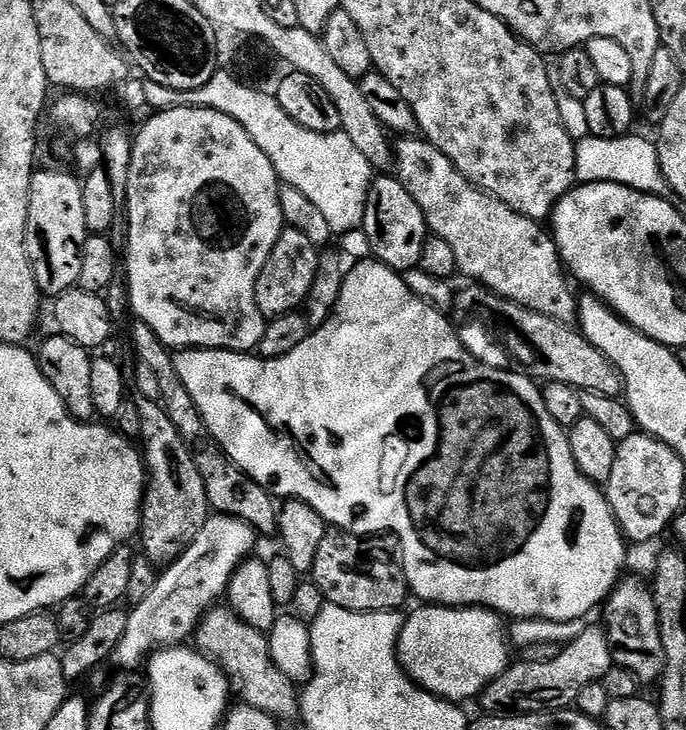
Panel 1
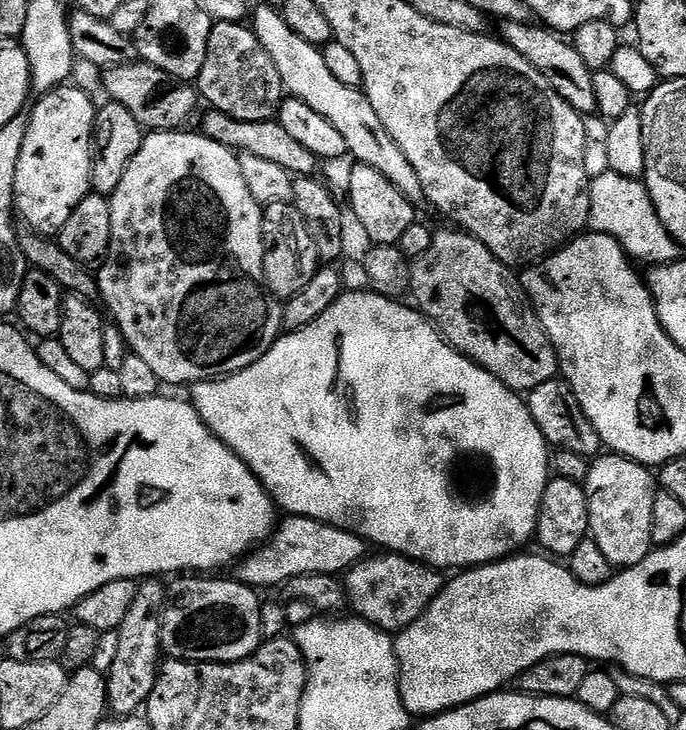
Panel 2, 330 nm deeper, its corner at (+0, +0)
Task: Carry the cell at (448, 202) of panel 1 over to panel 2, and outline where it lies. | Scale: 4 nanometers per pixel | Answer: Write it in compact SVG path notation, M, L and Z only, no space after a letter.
M261 6L251 17L250 27L255 32L258 42L265 48L266 53L274 60L278 68L278 74L282 74L285 93L293 100L306 102L310 110L318 110L338 134L342 134L344 147L349 157L353 156L356 164L374 166L378 174L390 178L394 186L408 200L420 202L424 200L422 182L418 174L414 174L414 168L382 126L378 114L374 114L374 106L364 97L360 88L342 86L334 74L326 66L326 58L323 51L317 45L306 42L306 38L298 38L290 26L286 26L283 15L275 8Z

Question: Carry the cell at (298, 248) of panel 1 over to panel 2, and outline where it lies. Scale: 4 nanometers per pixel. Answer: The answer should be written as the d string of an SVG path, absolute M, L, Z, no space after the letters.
M295 203L267 205L264 208L264 283L268 291L281 302L288 300L298 290L306 290L321 264L314 238L310 238L310 230Z

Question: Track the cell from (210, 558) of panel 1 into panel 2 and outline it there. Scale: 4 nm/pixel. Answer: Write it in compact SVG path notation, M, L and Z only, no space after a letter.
M289 515L284 519L279 521L274 535L264 545L239 561L234 576L240 583L263 590L270 586L283 586L290 578L298 578L302 574L339 577L369 555L370 548L364 537L355 536L353 532L305 516Z

